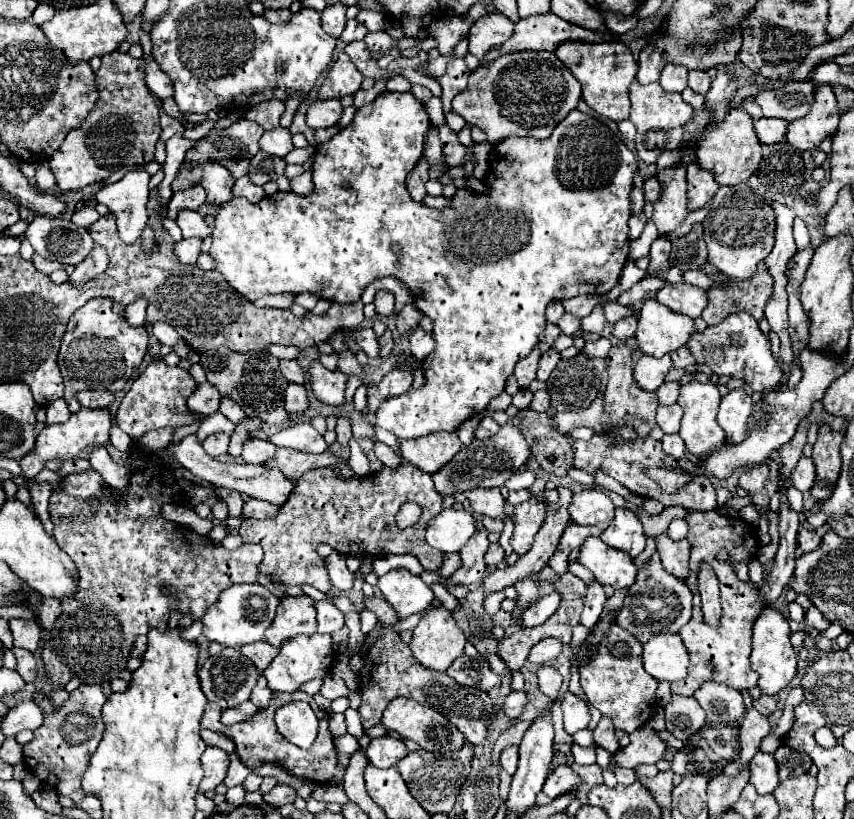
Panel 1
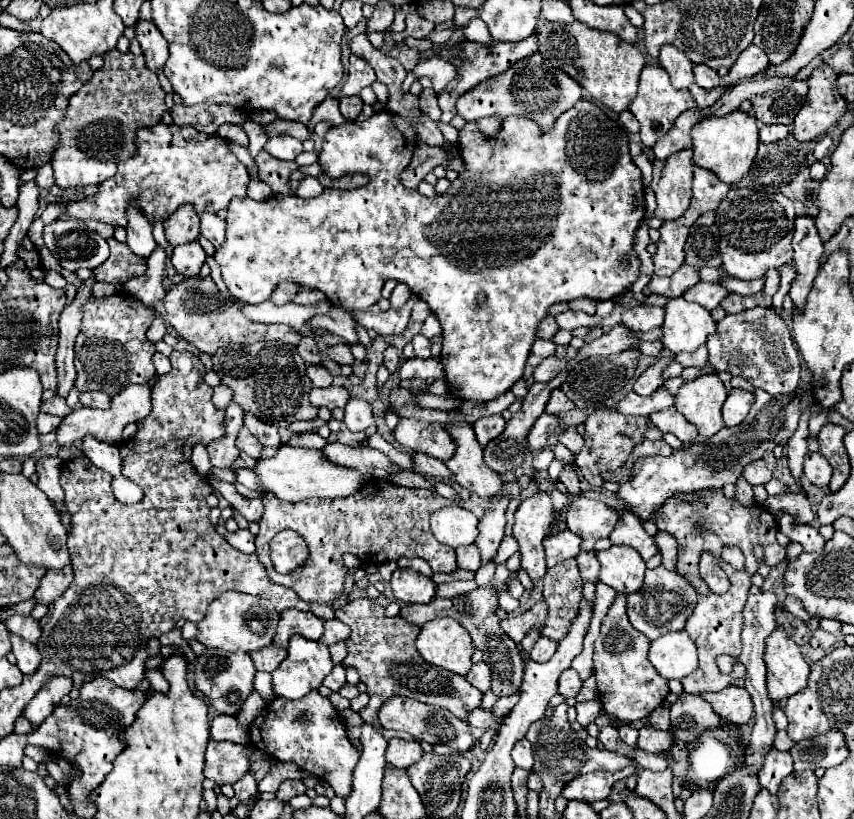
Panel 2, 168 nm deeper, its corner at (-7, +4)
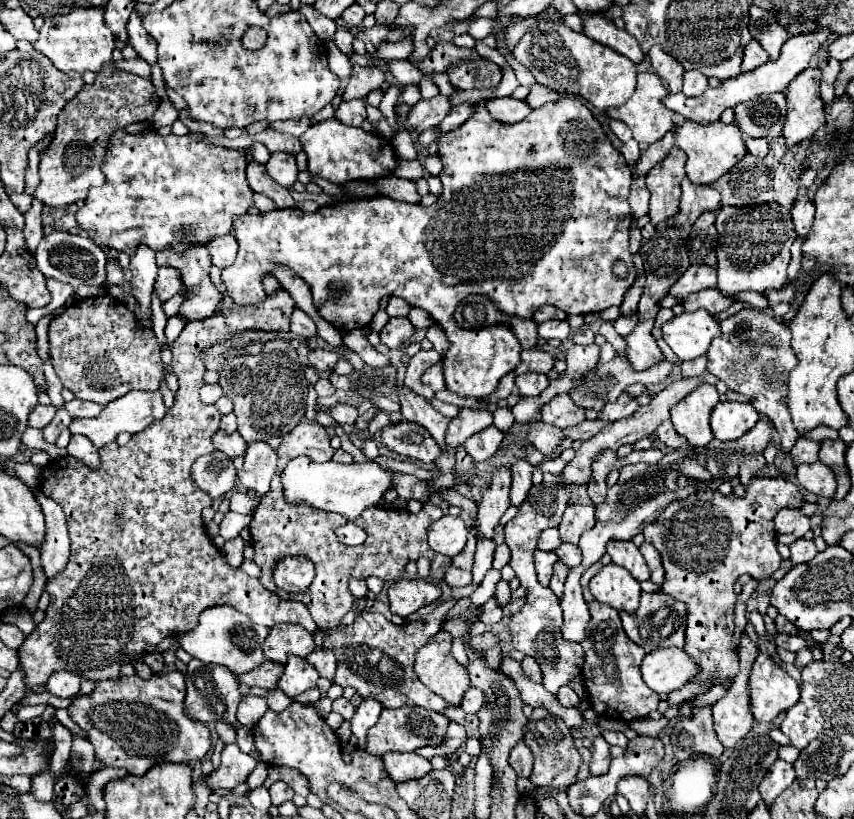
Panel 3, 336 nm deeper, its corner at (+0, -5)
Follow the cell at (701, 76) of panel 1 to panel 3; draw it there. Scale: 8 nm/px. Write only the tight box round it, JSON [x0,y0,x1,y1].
[683,72,707,96]

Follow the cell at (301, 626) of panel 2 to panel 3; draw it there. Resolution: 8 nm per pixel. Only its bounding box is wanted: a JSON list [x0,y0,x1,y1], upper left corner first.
[265,624,315,664]

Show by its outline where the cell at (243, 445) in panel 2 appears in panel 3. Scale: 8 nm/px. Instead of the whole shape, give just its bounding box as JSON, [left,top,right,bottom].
[213,432,247,458]

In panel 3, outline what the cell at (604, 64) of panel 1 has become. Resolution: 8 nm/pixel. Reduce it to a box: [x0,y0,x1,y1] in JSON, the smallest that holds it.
[513,22,635,112]

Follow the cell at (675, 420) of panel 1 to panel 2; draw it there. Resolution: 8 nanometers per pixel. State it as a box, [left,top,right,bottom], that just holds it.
[650,409,698,443]

